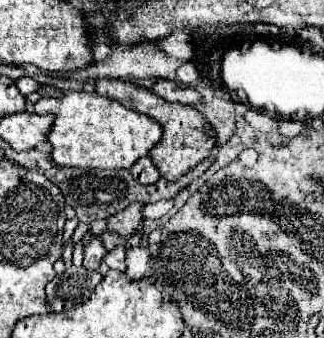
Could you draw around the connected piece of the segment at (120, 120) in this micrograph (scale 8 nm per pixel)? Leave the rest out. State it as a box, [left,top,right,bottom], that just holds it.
[35,91,163,169]

